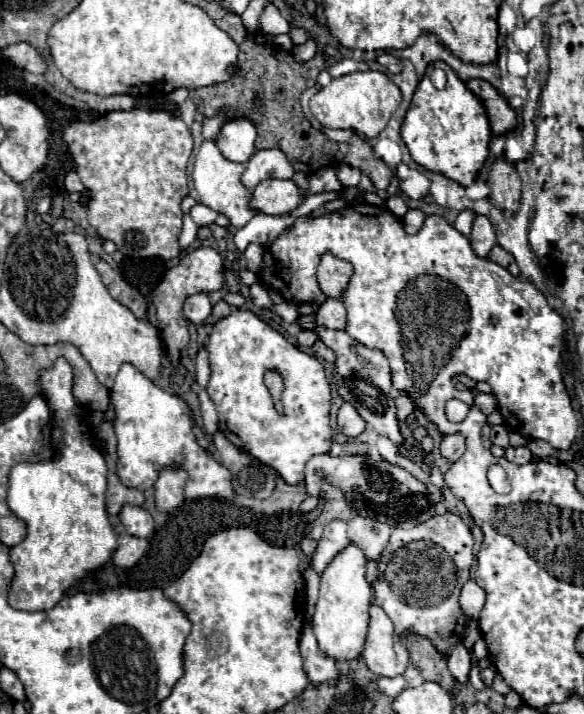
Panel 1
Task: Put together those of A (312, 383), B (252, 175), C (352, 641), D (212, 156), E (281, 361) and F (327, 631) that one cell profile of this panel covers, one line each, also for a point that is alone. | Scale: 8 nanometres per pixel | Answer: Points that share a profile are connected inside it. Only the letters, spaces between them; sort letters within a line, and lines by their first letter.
A E
B
C F
D

